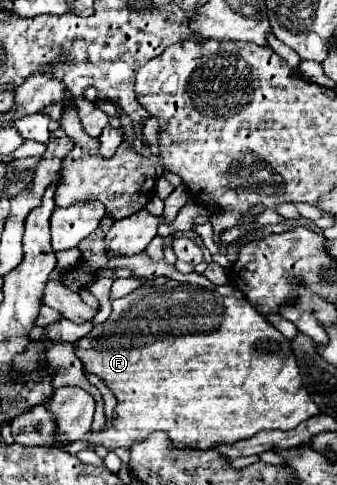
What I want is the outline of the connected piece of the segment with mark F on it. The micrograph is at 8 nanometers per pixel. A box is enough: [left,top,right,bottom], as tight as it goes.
[75,281,319,453]

